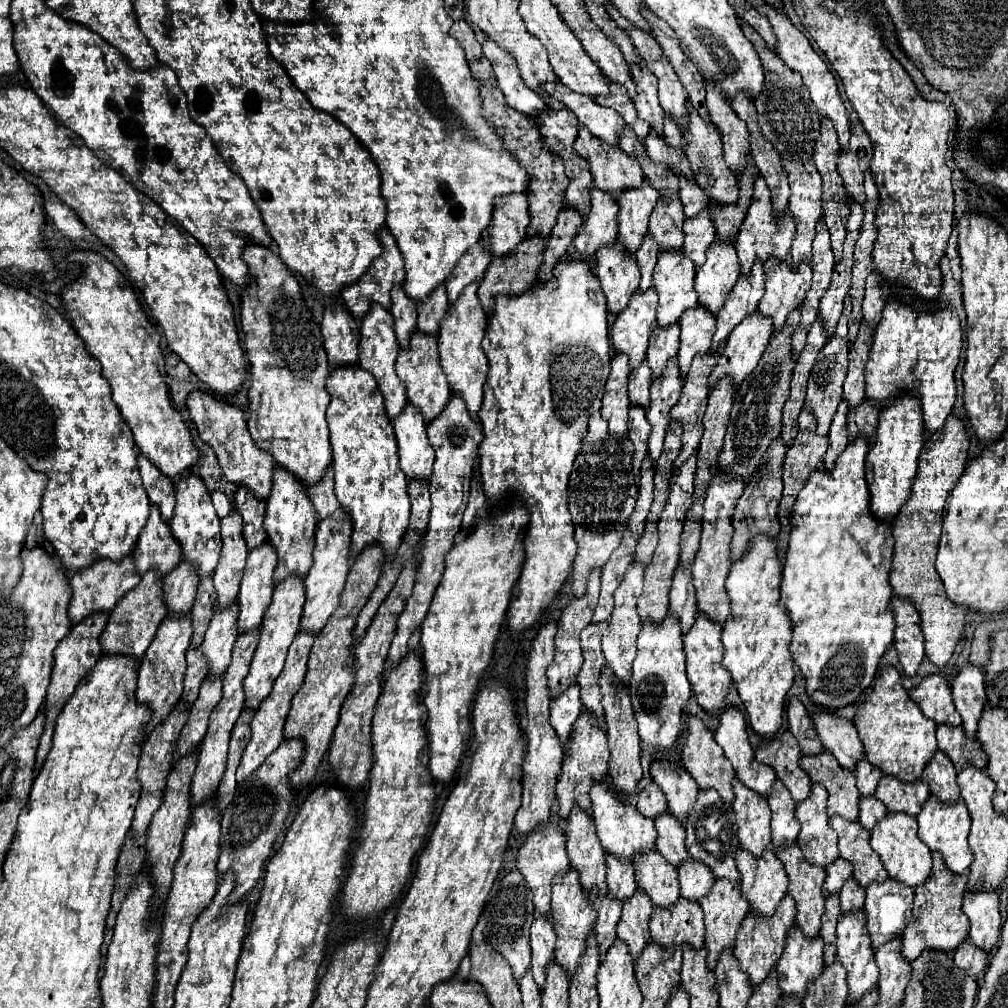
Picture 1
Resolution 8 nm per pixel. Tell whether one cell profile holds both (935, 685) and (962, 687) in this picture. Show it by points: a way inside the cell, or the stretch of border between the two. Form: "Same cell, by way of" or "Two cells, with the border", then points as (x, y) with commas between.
Two cells, with the border (950, 680), (953, 702), (955, 703), (955, 708), (957, 709), (957, 712), (961, 715), (962, 726)

